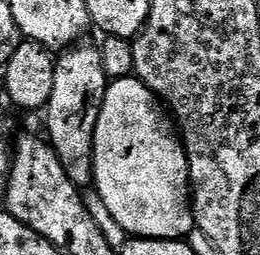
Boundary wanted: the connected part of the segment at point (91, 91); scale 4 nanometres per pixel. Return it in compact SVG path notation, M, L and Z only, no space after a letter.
M78 45L57 60L58 80L50 106L45 108L49 142L60 157L70 178L79 185L91 182L94 173L94 138L106 97L108 80L101 50L97 46Z

